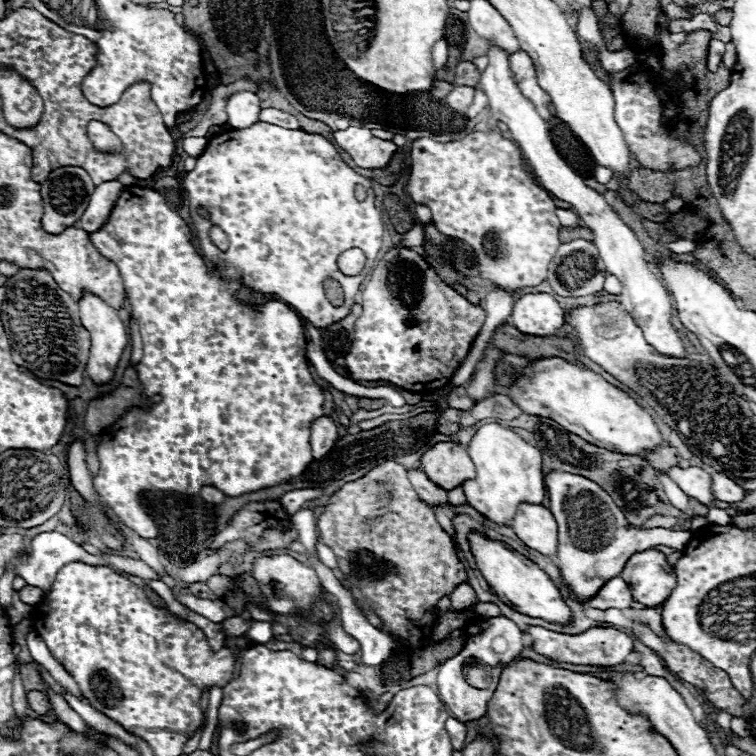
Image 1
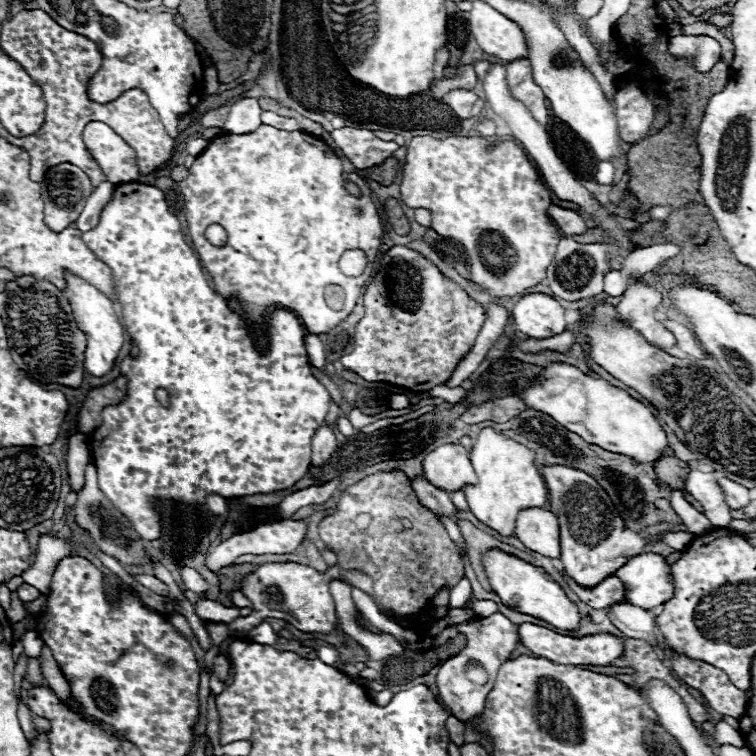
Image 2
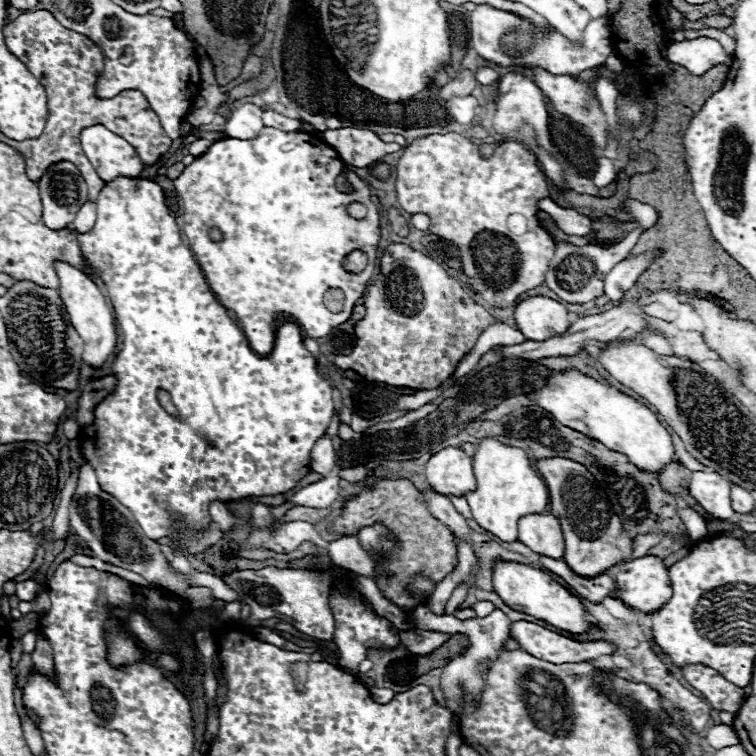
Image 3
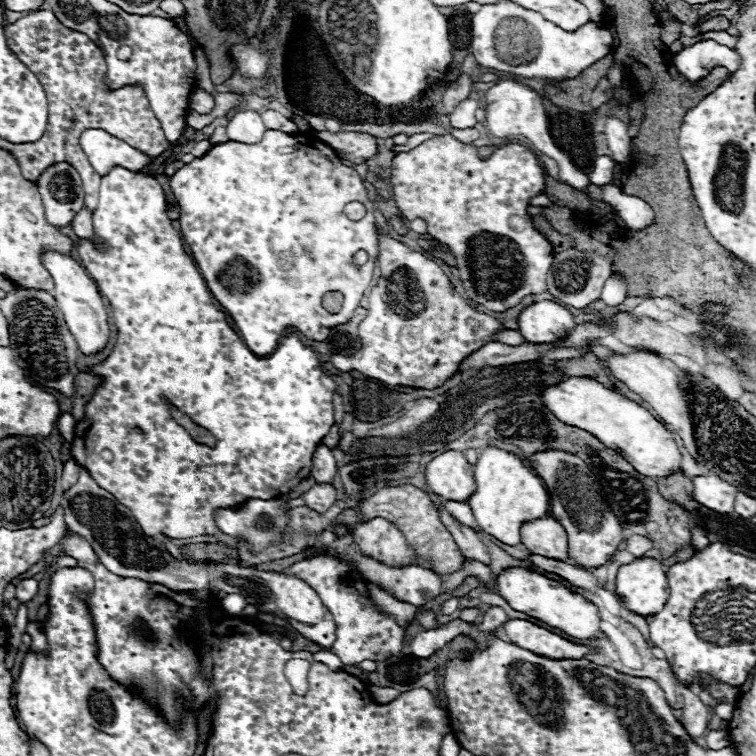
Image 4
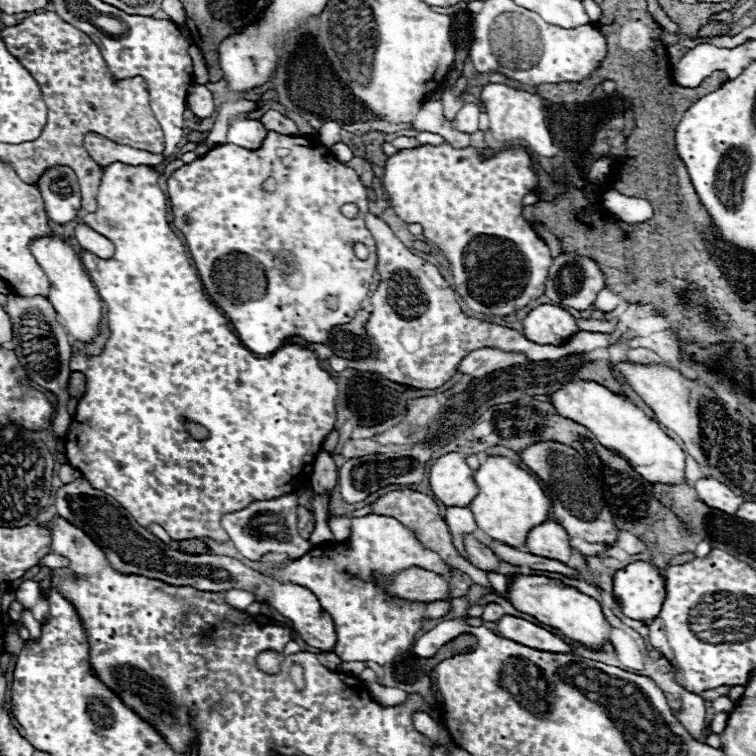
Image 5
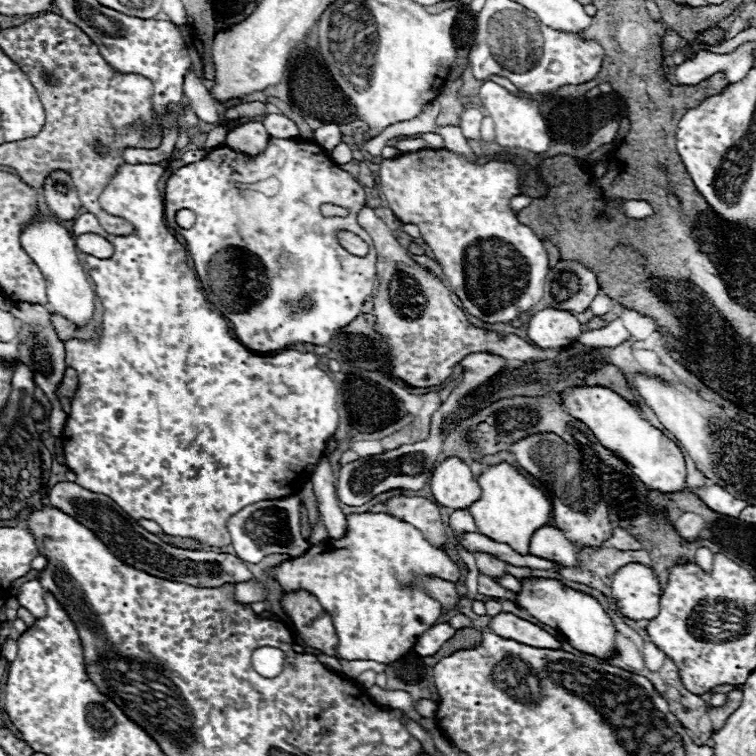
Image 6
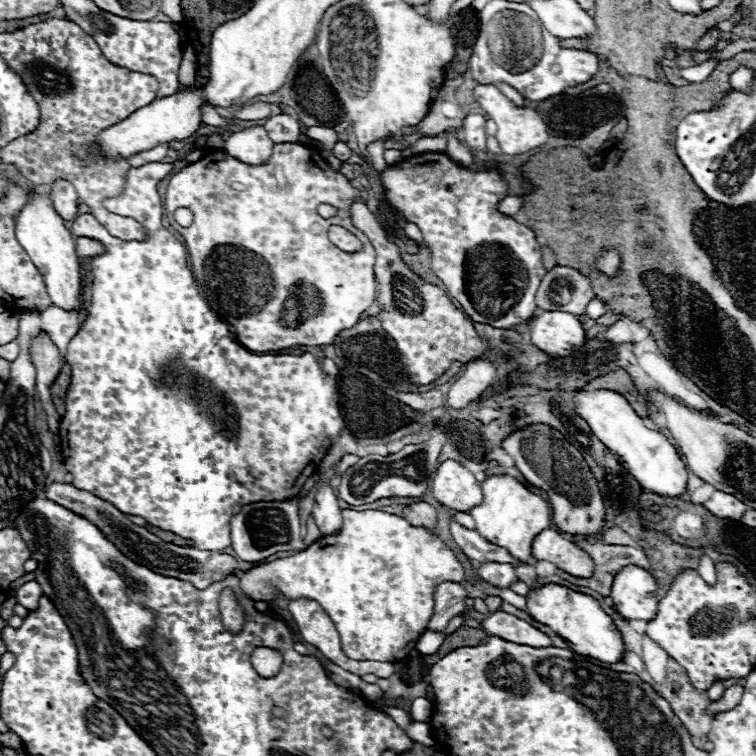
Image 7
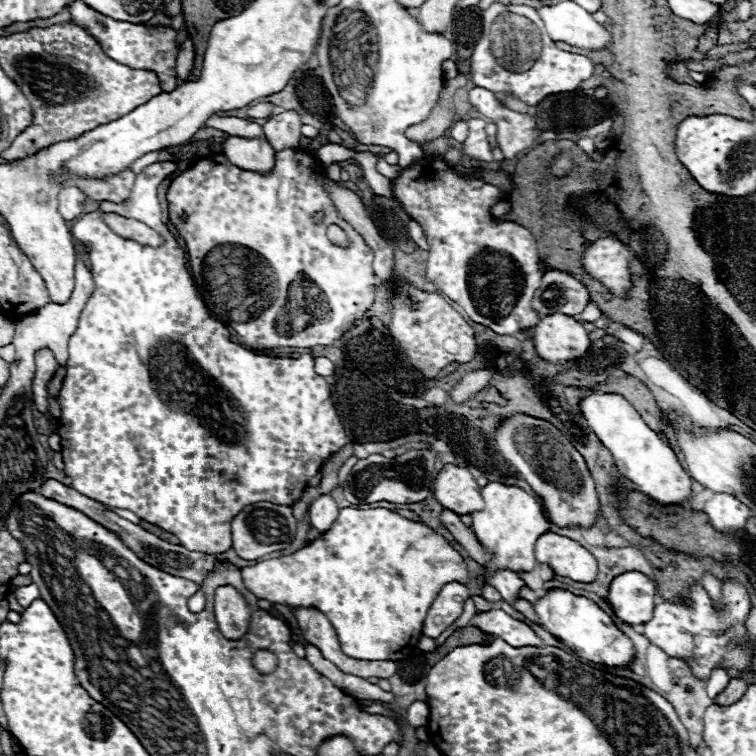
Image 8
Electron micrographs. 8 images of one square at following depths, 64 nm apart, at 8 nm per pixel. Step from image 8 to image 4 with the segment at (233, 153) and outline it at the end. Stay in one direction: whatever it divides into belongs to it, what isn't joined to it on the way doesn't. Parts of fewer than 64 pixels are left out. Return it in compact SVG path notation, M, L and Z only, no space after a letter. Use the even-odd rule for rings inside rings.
M242 110L242 112L236 112L228 120L226 132L228 132L228 140L244 142L244 144L256 144L264 136L266 126L264 126L264 122L262 122L258 112Z

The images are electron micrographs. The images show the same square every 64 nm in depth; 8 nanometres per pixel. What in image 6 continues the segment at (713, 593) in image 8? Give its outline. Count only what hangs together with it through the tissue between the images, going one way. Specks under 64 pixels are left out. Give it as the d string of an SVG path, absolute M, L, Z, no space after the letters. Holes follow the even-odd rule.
M700 546L698 550L696 550L696 562L700 564L700 568L702 570L710 570L710 566L712 566L712 558L714 558L714 554L706 548L706 546Z

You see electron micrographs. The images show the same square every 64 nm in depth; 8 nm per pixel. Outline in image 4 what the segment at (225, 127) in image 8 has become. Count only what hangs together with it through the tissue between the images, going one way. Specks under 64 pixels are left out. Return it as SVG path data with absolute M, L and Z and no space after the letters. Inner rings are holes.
M196 88L190 96L190 108L196 110L198 114L208 114L214 106L214 100L210 98L210 94L206 94L202 88Z

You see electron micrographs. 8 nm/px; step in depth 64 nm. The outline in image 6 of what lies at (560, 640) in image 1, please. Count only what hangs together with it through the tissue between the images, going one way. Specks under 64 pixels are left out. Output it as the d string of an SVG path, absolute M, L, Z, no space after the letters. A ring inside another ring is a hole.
M500 612L490 620L490 630L502 638L516 640L520 644L532 646L532 648L548 648L548 650L560 650L562 642L556 640L552 634L542 630L540 626L522 620L510 612Z

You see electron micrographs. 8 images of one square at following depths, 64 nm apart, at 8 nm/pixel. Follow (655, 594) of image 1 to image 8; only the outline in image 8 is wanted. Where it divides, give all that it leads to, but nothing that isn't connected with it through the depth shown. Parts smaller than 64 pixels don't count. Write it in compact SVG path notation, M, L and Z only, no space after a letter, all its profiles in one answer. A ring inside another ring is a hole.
M636 570L616 576L608 590L608 602L614 606L614 612L626 624L648 622L654 614L654 582Z

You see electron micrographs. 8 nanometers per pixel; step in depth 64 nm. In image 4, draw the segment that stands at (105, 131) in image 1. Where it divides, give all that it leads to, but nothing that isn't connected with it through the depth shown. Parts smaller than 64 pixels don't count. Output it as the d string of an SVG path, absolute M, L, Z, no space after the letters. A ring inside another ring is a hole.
M102 129L85 130L80 136L80 146L100 176L106 176L114 166L140 172L142 166L154 161Z

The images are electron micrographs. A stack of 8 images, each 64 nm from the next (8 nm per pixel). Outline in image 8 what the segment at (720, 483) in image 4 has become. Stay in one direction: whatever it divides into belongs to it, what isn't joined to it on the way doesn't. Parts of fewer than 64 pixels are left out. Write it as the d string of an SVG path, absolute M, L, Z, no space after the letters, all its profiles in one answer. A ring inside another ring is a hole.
M714 494L704 504L704 512L708 514L712 526L724 534L744 528L748 516L752 514L750 508L736 500L732 494Z

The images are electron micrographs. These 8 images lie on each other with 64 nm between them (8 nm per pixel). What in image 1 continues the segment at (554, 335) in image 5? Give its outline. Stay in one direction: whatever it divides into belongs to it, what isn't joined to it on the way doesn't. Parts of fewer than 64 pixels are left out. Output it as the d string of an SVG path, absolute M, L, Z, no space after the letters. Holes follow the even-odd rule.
M546 292L524 294L514 300L510 318L522 334L532 336L552 336L554 330L564 326L562 306Z

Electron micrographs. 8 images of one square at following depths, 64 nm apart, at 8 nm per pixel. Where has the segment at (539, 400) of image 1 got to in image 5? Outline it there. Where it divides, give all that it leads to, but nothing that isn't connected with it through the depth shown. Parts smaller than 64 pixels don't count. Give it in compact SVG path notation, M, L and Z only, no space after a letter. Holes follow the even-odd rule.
M570 380L560 390L550 394L550 402L560 416L586 426L604 448L626 458L644 480L652 484L680 484L684 480L682 448L660 428L658 422L646 416L624 396L614 394L592 380Z

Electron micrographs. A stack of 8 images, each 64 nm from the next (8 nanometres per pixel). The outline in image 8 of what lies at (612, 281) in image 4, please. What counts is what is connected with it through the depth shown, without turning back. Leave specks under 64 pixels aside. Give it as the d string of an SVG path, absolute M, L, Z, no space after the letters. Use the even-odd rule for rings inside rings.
M590 302L590 304L584 308L584 312L576 316L576 320L578 320L578 322L596 322L600 316L602 316L600 308L598 308L594 302Z

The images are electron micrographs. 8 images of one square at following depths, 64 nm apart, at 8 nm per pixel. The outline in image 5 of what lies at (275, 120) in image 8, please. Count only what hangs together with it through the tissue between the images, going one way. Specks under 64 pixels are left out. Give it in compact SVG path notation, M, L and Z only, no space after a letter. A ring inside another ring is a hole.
M268 110L260 120L262 120L264 126L266 126L268 130L272 130L272 132L288 134L288 136L296 136L296 134L298 134L296 124L294 124L290 118L286 118L286 116L282 116L280 112L276 112L276 110Z

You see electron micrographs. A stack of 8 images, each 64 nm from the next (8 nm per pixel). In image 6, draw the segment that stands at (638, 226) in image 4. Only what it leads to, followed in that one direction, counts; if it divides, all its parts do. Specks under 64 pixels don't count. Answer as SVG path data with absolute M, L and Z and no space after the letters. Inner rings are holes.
M626 200L620 204L620 208L628 218L634 218L634 220L642 220L652 214L652 206L644 200Z

